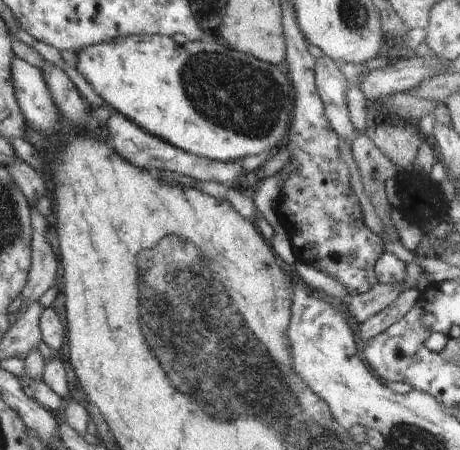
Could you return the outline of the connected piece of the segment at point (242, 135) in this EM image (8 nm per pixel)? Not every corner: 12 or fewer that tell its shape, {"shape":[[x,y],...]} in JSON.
{"shape":[[134,34],[75,68],[148,133],[221,162],[287,136],[292,84],[224,42]]}

